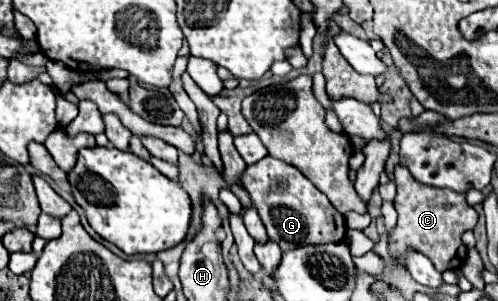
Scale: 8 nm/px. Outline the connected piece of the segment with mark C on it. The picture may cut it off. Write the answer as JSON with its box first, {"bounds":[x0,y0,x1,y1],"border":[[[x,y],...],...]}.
{"bounds":[388,166,478,272],"border":[[[396,166],[394,180],[398,186],[398,194],[394,198],[394,208],[398,212],[396,226],[388,232],[388,248],[390,256],[394,256],[402,266],[406,250],[418,250],[426,258],[432,260],[434,268],[438,272],[460,268],[466,260],[466,246],[462,242],[462,234],[466,230],[472,230],[478,214],[476,210],[466,202],[464,192],[454,192],[448,188],[434,188],[434,186],[422,186],[414,180],[410,170],[404,166]]]}

